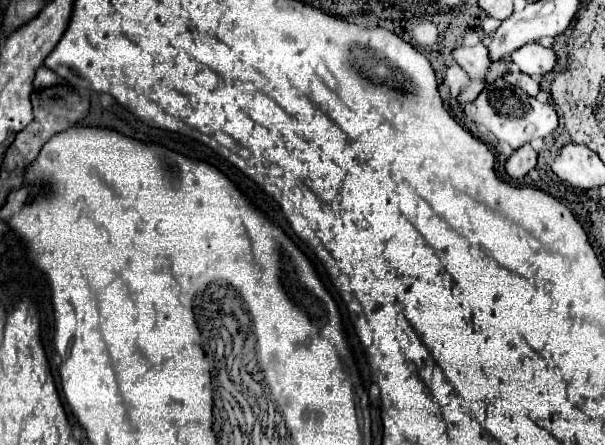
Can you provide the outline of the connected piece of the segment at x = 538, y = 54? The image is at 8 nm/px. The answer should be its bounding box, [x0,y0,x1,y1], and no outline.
[511,43,557,77]

